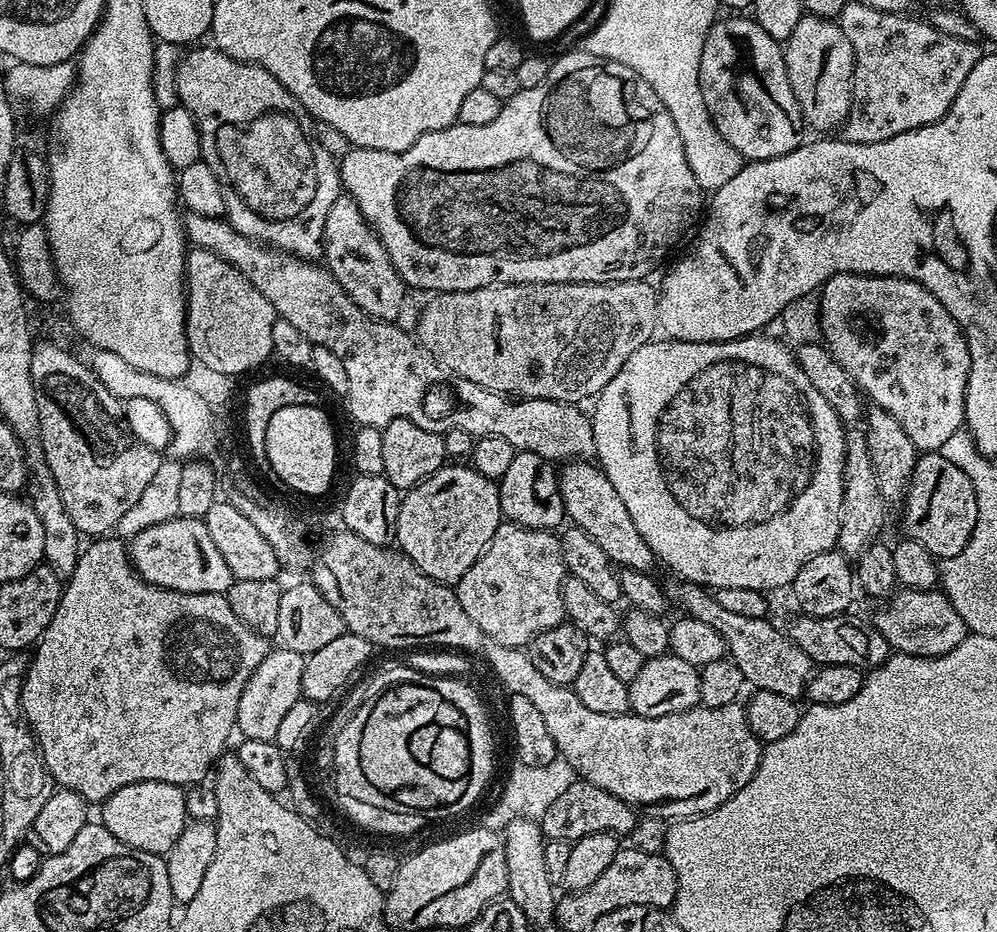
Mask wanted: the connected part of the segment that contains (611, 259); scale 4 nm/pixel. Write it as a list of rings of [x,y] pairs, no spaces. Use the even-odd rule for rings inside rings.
[[[583,50],[553,59],[546,82],[542,82],[542,86],[521,88],[514,98],[504,101],[502,114],[487,126],[466,126],[457,122],[448,128],[422,134],[414,146],[401,152],[353,147],[339,161],[338,167],[343,191],[352,197],[384,243],[394,270],[398,270],[409,289],[421,288],[427,294],[465,292],[488,288],[492,284],[613,284],[623,280],[642,280],[651,277],[651,272],[687,234],[692,219],[701,215],[706,204],[706,193],[698,186],[690,162],[686,162],[686,150],[682,150],[678,126],[674,126],[674,118],[670,118],[670,110],[662,106],[658,94],[654,94],[650,85],[630,70],[630,66],[622,66],[622,62]]]

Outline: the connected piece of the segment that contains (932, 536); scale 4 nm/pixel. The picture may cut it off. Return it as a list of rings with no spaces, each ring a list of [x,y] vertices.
[[[940,452],[917,455],[914,474],[903,493],[904,534],[909,540],[922,542],[926,550],[943,562],[962,554],[974,526],[978,522],[978,498],[974,482],[950,458]]]

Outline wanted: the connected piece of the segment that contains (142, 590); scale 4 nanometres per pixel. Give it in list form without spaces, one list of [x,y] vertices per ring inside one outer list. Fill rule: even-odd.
[[[96,538],[92,544],[81,551],[78,562],[74,566],[71,576],[67,577],[63,585],[58,610],[54,610],[54,618],[50,618],[50,626],[41,634],[34,651],[30,656],[28,673],[24,675],[24,685],[20,691],[20,706],[40,746],[40,753],[44,755],[44,765],[48,768],[53,781],[61,788],[69,788],[82,794],[89,802],[102,802],[114,790],[122,790],[122,786],[134,782],[157,780],[170,782],[181,786],[199,784],[205,779],[204,775],[213,771],[214,765],[225,751],[224,743],[228,735],[236,728],[236,707],[238,698],[242,698],[242,690],[254,674],[258,662],[266,658],[270,644],[260,633],[250,630],[230,610],[227,595],[219,592],[203,592],[190,594],[189,592],[175,592],[148,584],[136,575],[136,570],[128,559],[125,541],[120,538]]]

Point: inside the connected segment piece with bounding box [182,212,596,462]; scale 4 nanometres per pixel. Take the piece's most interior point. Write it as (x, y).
(389, 375)

